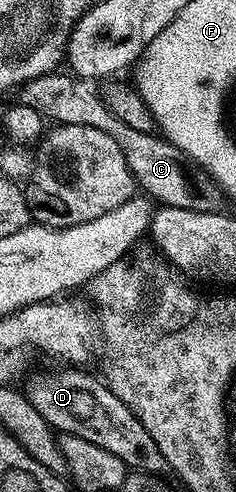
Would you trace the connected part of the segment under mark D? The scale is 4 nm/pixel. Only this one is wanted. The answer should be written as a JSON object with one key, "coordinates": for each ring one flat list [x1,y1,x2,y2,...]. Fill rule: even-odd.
{"coordinates":[[67,367,59,372,63,373,39,373,31,382,26,382,27,387,25,385,29,403,56,434,68,433,77,435,77,439,89,439,89,443,97,443,97,447,105,447,105,451,117,455,128,470,156,475,168,472,165,455,161,455,157,443,153,443,153,435,141,427,141,419,113,395,106,383,81,367]]}

